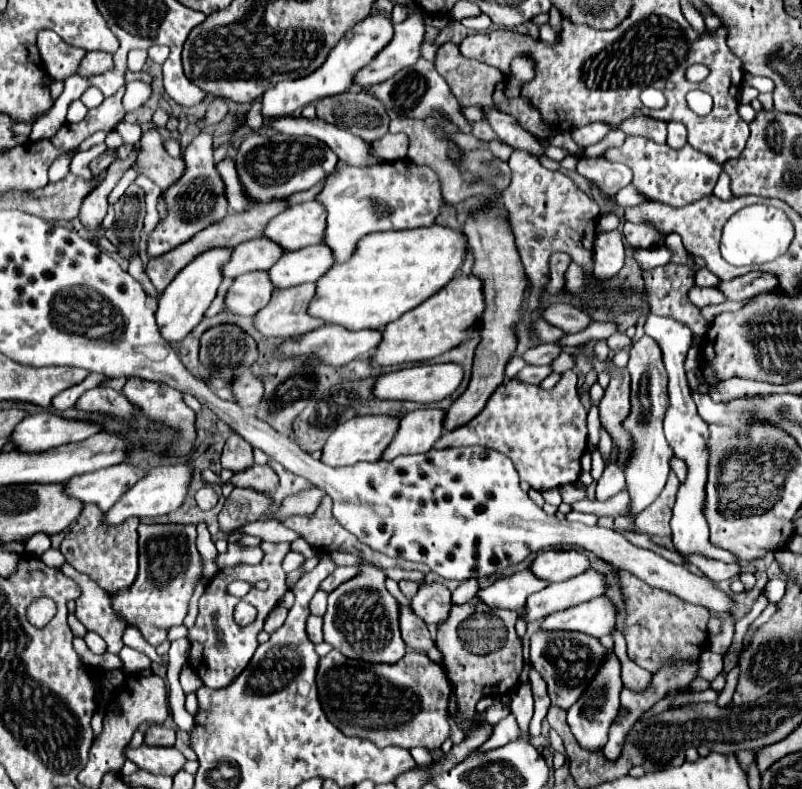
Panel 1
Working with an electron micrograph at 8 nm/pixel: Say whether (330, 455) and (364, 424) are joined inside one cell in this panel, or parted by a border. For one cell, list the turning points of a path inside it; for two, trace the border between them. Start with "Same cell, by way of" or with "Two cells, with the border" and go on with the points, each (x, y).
Same cell, by way of (343, 438)

